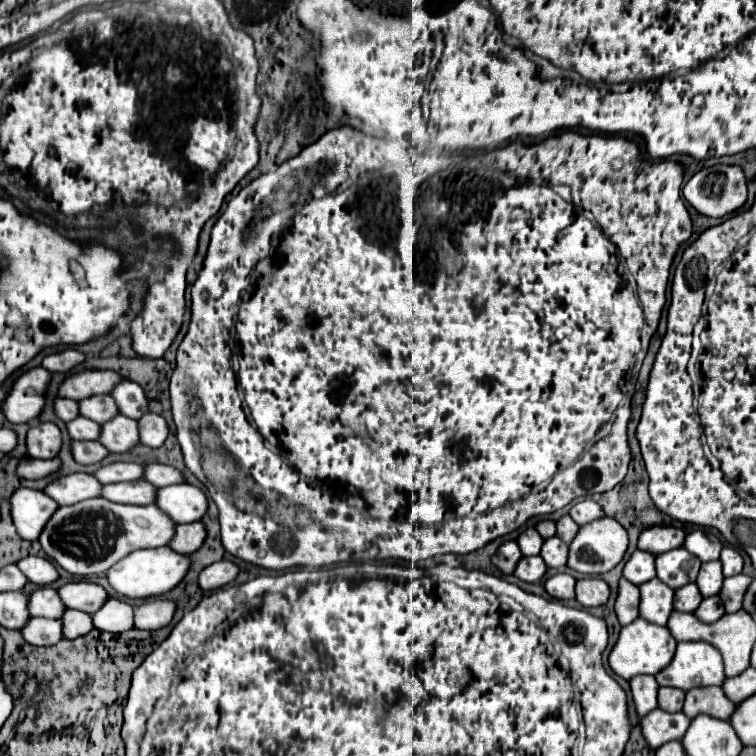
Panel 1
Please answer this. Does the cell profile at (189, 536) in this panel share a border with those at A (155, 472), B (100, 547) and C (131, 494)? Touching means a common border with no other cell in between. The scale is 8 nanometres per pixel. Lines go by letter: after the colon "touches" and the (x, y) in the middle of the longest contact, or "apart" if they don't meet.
A: apart
B: touches (173, 535)
C: apart

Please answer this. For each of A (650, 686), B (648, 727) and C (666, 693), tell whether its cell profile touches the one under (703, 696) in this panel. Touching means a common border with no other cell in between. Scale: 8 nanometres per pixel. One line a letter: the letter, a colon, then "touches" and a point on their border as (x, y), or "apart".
A: apart
B: touches (685, 714)
C: touches (683, 700)

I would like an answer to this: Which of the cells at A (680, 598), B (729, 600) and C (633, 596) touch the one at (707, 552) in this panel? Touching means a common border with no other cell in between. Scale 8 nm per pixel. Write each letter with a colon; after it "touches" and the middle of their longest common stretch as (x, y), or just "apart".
A: apart
B: apart
C: apart

